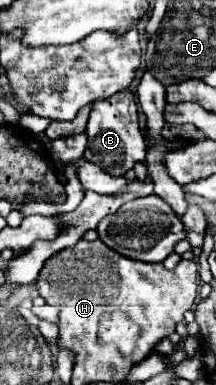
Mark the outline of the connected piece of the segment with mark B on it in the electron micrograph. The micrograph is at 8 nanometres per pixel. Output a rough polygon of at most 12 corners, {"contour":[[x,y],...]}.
{"contour":[[131,90],[93,102],[85,158],[115,178],[145,160]]}

